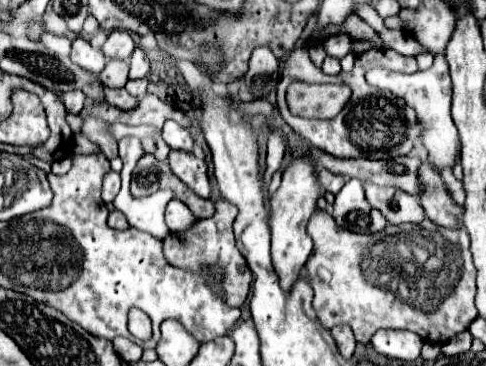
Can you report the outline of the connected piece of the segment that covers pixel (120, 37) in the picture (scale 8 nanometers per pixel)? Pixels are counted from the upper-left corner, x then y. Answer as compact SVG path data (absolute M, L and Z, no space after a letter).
M116 31L108 37L106 45L104 45L104 53L110 57L110 55L130 55L134 49L134 43L132 43L132 37L128 33L122 33L122 31Z

